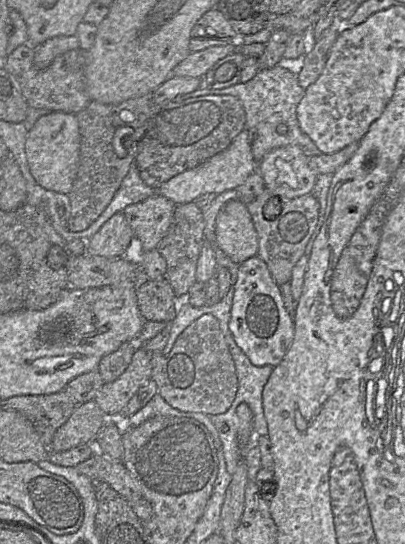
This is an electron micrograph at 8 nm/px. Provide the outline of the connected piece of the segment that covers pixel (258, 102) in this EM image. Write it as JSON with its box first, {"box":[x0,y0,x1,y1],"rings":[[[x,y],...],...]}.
{"box":[173,66,319,163],"rings":[[[281,66],[259,70],[257,75],[244,83],[237,83],[223,89],[198,88],[190,93],[176,96],[173,102],[205,96],[205,95],[231,95],[238,98],[245,110],[245,128],[252,135],[252,155],[256,163],[273,149],[294,145],[299,146],[309,157],[319,155],[314,142],[300,129],[297,120],[297,106],[303,98],[305,89],[299,85],[297,74]]]}

